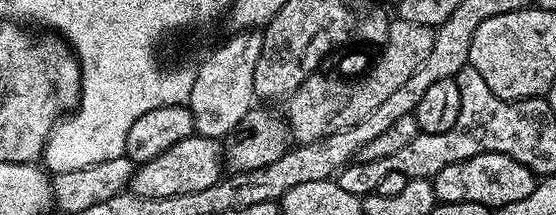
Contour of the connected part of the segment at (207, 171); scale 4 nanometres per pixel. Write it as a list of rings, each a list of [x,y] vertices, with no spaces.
[[[197,134],[187,136],[170,150],[158,154],[158,158],[150,158],[150,162],[139,165],[135,176],[132,178],[130,190],[142,198],[171,198],[174,194],[195,194],[198,190],[207,190],[214,186],[226,172],[226,152],[221,141],[214,137],[204,137]]]

